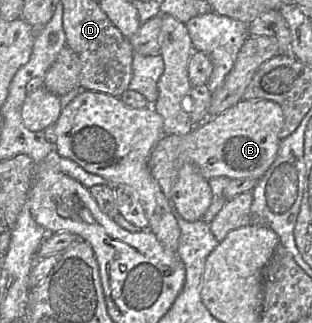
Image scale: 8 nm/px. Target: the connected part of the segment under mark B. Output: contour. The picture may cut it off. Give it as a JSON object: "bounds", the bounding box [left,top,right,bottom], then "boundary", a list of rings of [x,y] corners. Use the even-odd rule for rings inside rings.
{"bounds":[148,98,284,198],"boundary":[[[243,98],[225,112],[208,117],[185,135],[163,135],[150,154],[148,168],[167,198],[171,198],[178,171],[186,163],[194,165],[206,180],[220,176],[259,180],[277,156],[283,124],[284,115],[278,103]]]}

